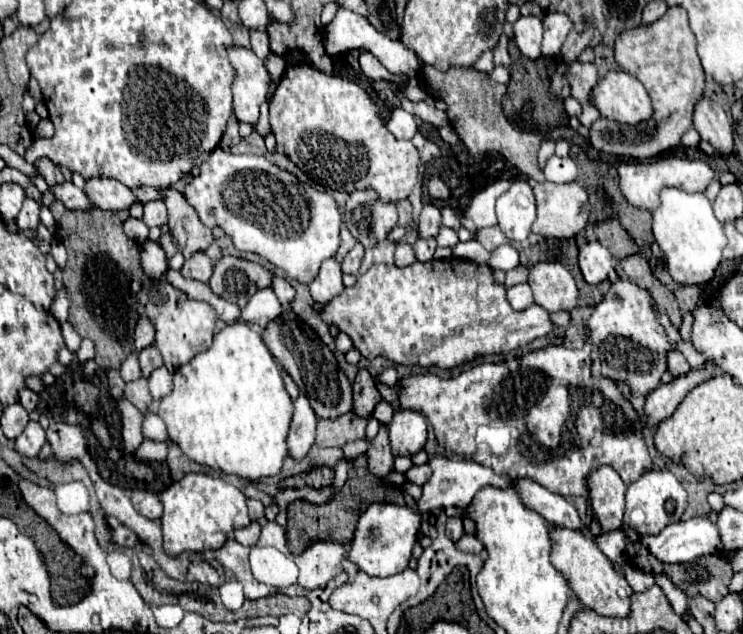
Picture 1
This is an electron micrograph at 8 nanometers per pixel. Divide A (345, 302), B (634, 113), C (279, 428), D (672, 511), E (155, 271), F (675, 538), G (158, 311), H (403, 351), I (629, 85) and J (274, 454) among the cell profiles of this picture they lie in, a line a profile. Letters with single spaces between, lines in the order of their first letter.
A H
B I
C J
D
E
F
G

